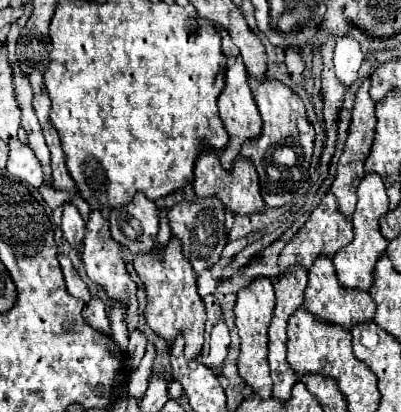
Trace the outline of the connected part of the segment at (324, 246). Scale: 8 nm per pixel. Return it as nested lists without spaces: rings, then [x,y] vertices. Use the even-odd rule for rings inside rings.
[[[328,190],[322,198],[322,204],[310,214],[310,220],[296,232],[296,236],[284,246],[282,254],[280,254],[280,272],[284,272],[288,266],[304,266],[306,270],[312,266],[312,262],[326,254],[326,256],[334,256],[336,250],[340,250],[344,244],[348,244],[352,240],[352,218],[344,216],[336,204],[336,196]]]

